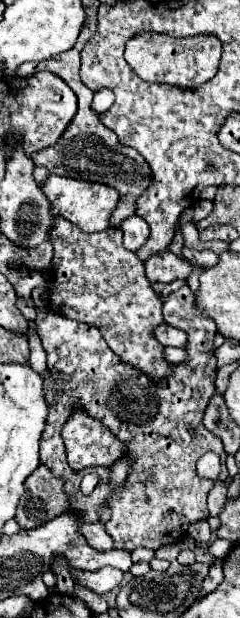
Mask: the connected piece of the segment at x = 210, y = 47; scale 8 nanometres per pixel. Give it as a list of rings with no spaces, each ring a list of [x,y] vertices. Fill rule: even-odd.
[[[138,33],[126,43],[124,59],[144,81],[162,81],[182,87],[196,87],[216,75],[222,45],[214,35],[202,37],[168,37],[162,33]]]

